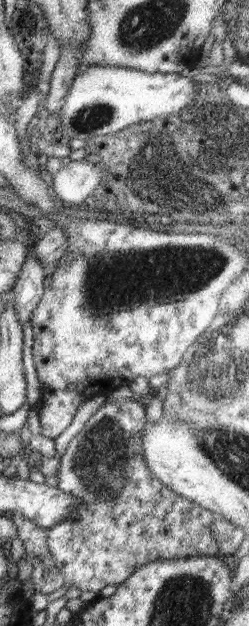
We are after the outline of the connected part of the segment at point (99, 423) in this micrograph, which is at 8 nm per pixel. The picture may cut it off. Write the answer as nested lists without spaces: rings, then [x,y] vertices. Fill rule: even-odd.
[[[115,398],[102,405],[91,417],[83,430],[71,440],[65,453],[60,457],[59,470],[56,473],[58,479],[57,487],[61,491],[70,493],[73,497],[80,499],[80,510],[78,512],[73,512],[66,519],[48,529],[47,548],[54,559],[57,569],[64,575],[64,585],[77,587],[82,592],[94,591],[98,593],[103,587],[107,587],[107,585],[121,585],[133,572],[151,561],[179,560],[191,556],[215,556],[219,554],[220,549],[218,548],[216,537],[212,532],[212,523],[216,520],[216,516],[209,510],[199,507],[195,502],[189,501],[178,493],[175,493],[149,469],[140,448],[140,441],[147,423],[148,418],[143,401],[138,398]]]

